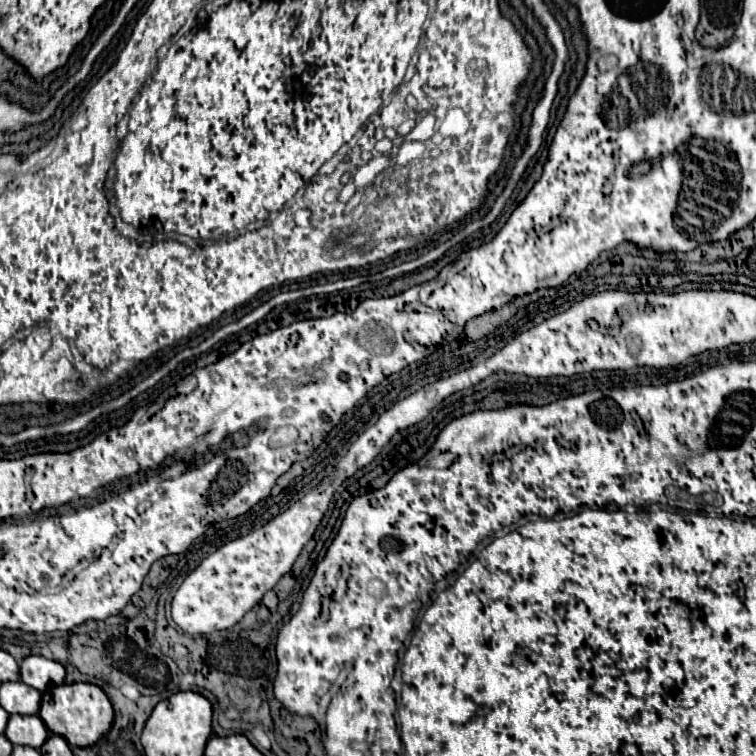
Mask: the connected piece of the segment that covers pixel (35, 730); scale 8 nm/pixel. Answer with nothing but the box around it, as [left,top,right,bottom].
[5,715,49,749]

